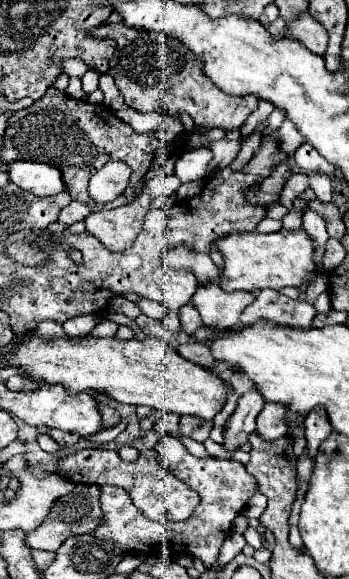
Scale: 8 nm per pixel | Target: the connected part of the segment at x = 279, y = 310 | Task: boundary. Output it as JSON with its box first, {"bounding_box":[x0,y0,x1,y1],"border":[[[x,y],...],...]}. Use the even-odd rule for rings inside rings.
{"bounding_box":[241,271,327,327],"border":[[[319,271],[311,279],[305,301],[293,301],[275,289],[263,289],[257,295],[257,299],[241,313],[241,325],[249,325],[259,319],[267,319],[267,321],[279,323],[279,325],[309,327],[313,317],[317,315],[317,309],[313,307],[313,303],[321,293],[327,291],[327,285],[321,279],[321,273],[323,271]]]}

